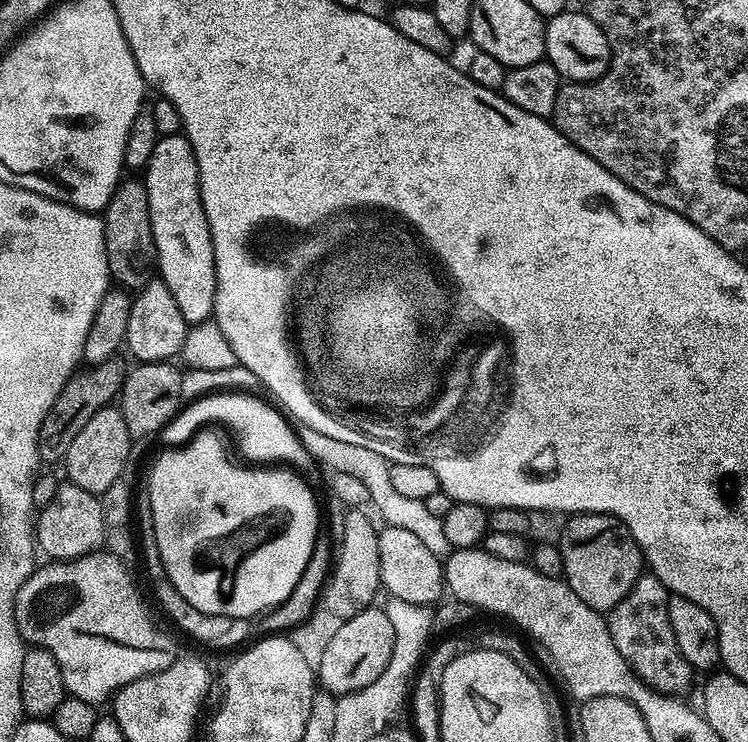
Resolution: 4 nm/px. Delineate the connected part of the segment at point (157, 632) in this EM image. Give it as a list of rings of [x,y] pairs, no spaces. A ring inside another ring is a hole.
[[[97,550],[73,560],[57,560],[45,565],[45,568],[44,565],[37,567],[18,590],[12,617],[25,645],[44,648],[54,654],[62,670],[67,695],[100,706],[103,700],[104,703],[111,701],[122,686],[166,670],[177,660],[175,642],[162,629],[156,628],[155,622],[148,617],[125,561],[107,550]]]

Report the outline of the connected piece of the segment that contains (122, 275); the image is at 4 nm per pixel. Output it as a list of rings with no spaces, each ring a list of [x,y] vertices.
[[[121,179],[102,213],[108,275],[125,290],[146,287],[157,275],[154,230],[150,226],[150,202],[143,179]]]

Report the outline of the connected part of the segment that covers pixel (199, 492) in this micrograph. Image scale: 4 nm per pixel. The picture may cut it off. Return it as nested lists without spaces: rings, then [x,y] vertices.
[[[204,436],[202,441],[192,443],[191,448],[168,448],[165,456],[160,456],[152,464],[152,473],[148,476],[146,487],[150,492],[150,510],[152,511],[154,524],[154,538],[158,542],[158,552],[162,558],[162,566],[170,578],[170,582],[198,610],[202,610],[206,616],[226,615],[234,618],[259,617],[269,610],[281,604],[287,596],[298,586],[298,582],[304,576],[310,562],[310,554],[316,545],[316,533],[321,531],[320,508],[318,496],[308,496],[304,492],[304,484],[295,480],[284,472],[243,472],[241,468],[232,468],[228,460],[224,460],[224,452],[220,452],[220,444],[212,440],[212,436]]]

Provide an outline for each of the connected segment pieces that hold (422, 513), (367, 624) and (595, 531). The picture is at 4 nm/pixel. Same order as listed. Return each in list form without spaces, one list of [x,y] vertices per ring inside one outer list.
[[[305,424],[295,425],[296,436],[302,446],[311,454],[321,469],[328,468],[329,473],[350,474],[359,478],[362,486],[370,490],[371,503],[385,516],[385,521],[394,526],[402,526],[402,530],[410,530],[427,546],[434,555],[447,557],[450,545],[446,542],[446,530],[442,530],[442,520],[434,518],[430,510],[426,510],[423,500],[405,498],[394,486],[390,486],[390,464],[382,454],[374,454],[374,450],[366,450],[363,442],[349,438],[346,442],[337,442],[335,438],[326,438],[326,434],[318,434],[318,430],[310,430]]]
[[[379,606],[364,608],[344,621],[338,629],[338,634],[327,643],[321,665],[316,671],[319,685],[335,696],[357,692],[381,676],[382,670],[386,670],[390,662],[393,650],[394,626],[390,626],[388,612]]]
[[[598,512],[576,514],[564,528],[558,539],[558,547],[564,563],[563,579],[596,612],[611,612],[638,582],[645,571],[644,555],[630,530],[616,516],[606,516]]]

